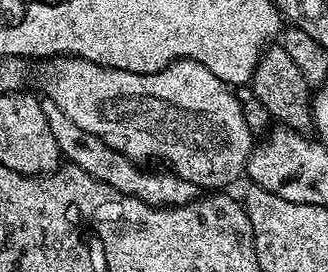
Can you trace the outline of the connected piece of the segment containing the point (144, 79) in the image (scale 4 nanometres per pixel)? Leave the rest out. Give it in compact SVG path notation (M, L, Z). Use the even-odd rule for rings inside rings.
M58 55L48 59L38 60L34 65L37 66L33 69L33 77L37 80L38 87L45 92L44 96L48 98L48 100L57 104L59 111L63 111L73 123L79 123L79 127L83 127L83 131L91 131L91 135L101 137L103 143L107 143L112 149L119 151L123 155L127 155L133 161L138 163L162 161L162 163L165 164L162 166L168 167L172 172L179 174L179 176L183 179L187 179L191 183L195 183L205 191L224 190L226 187L229 187L225 185L229 185L232 181L237 181L240 177L243 177L245 164L248 163L249 157L253 153L255 134L249 129L243 117L243 107L240 105L238 99L236 99L234 90L215 75L211 75L211 71L207 71L207 67L203 67L203 63L195 63L194 61L172 61L165 69L160 69L154 73L132 73L131 71L96 65L83 57Z

